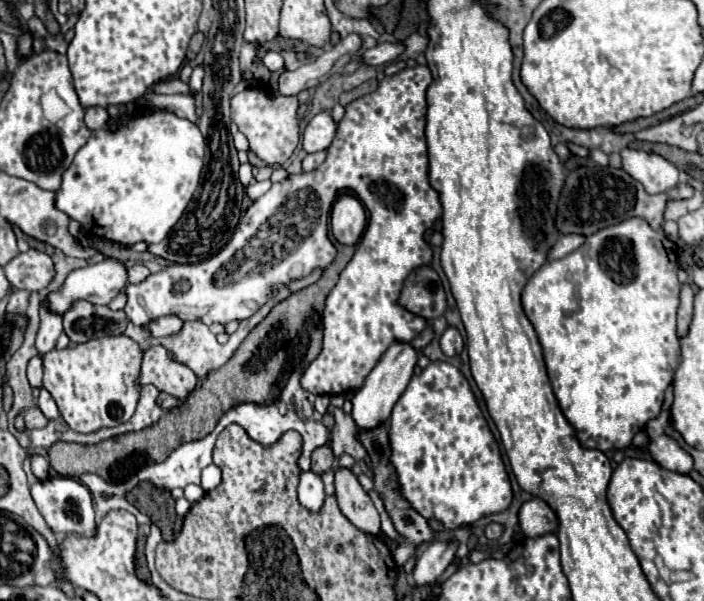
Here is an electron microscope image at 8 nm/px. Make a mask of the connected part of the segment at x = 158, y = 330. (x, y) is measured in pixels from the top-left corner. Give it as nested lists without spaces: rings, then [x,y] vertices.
[[[169,315],[169,317],[151,321],[147,327],[155,337],[167,337],[167,335],[177,335],[183,329],[183,321],[175,315]]]

